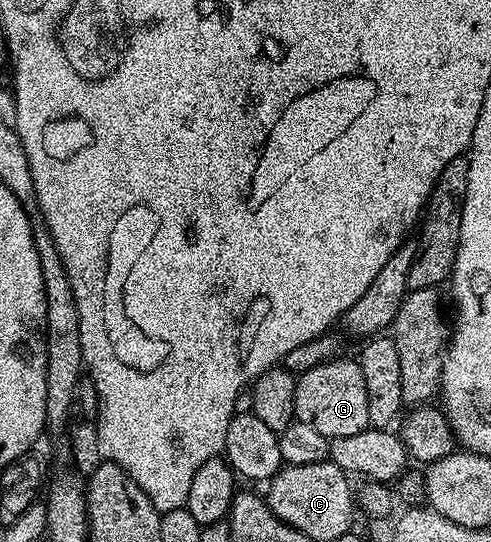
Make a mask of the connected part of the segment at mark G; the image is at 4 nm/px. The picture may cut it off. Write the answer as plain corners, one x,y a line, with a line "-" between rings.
335,357
297,376
296,401
294,402
294,417
297,422
317,429
324,433
326,439
347,437
360,433
370,427
368,417
368,389
364,389
364,373
353,358

